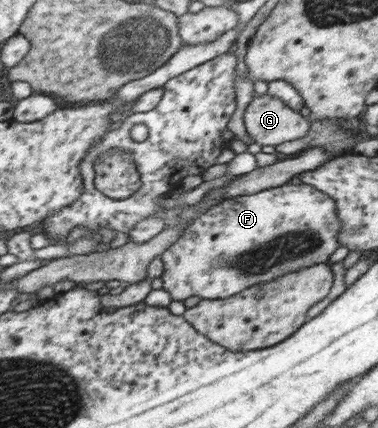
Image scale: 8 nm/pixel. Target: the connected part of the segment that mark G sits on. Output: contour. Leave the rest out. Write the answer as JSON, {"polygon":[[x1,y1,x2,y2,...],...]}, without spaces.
{"polygon":[[266,93,246,109,248,135,259,145,281,145,308,137,312,122,282,99]]}

